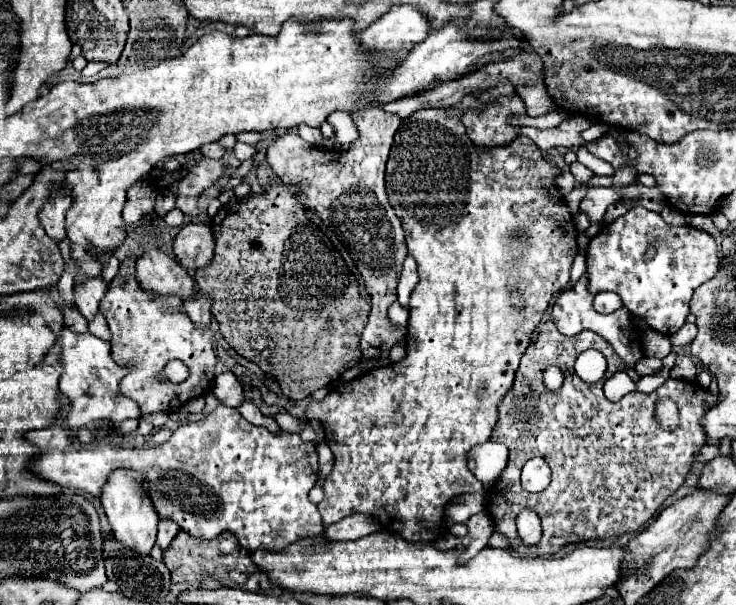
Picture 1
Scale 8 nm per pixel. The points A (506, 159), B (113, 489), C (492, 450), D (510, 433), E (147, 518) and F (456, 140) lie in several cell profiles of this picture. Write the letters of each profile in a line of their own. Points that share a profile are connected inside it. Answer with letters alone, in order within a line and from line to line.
A F
B E
C
D

